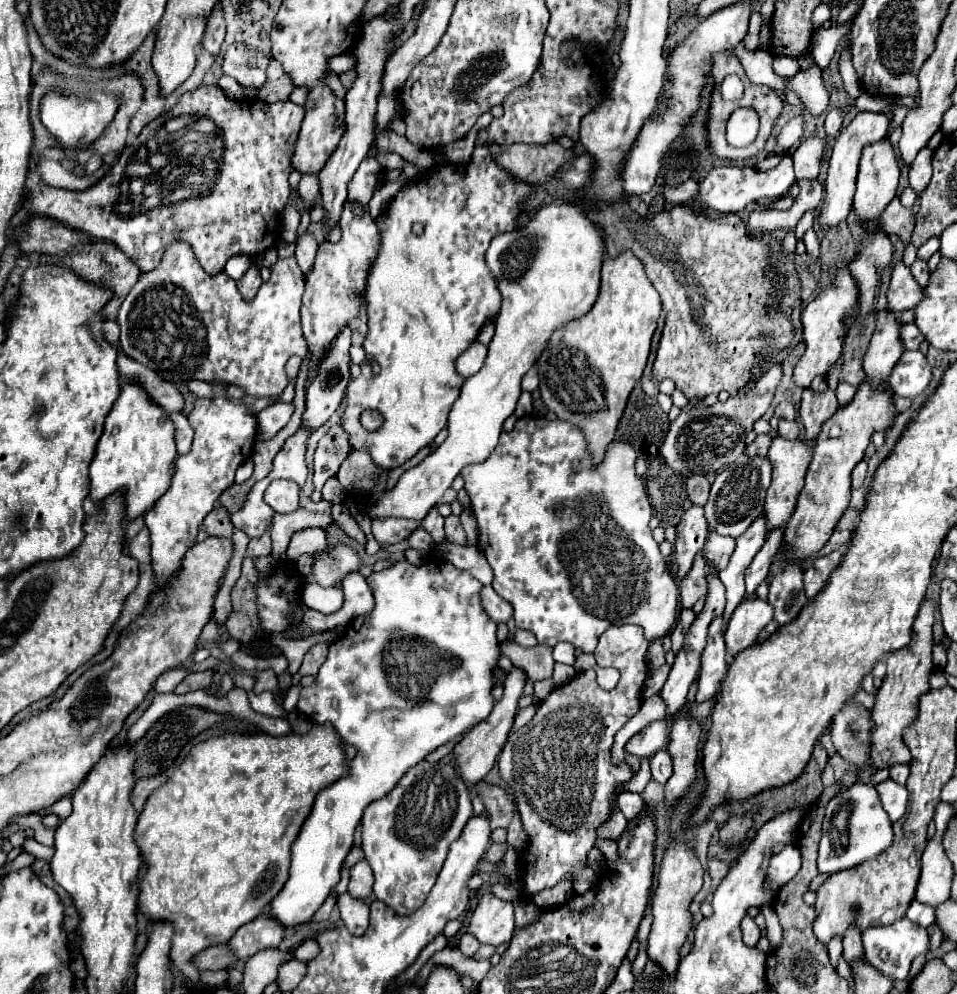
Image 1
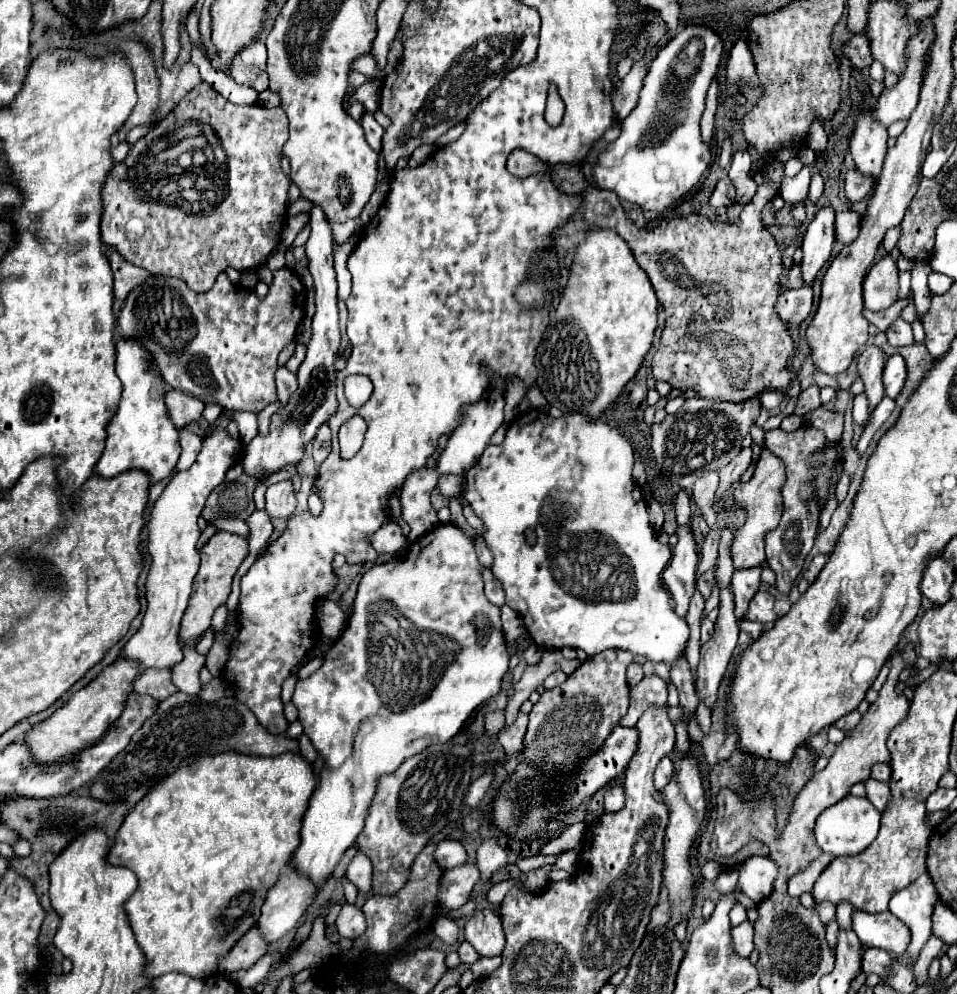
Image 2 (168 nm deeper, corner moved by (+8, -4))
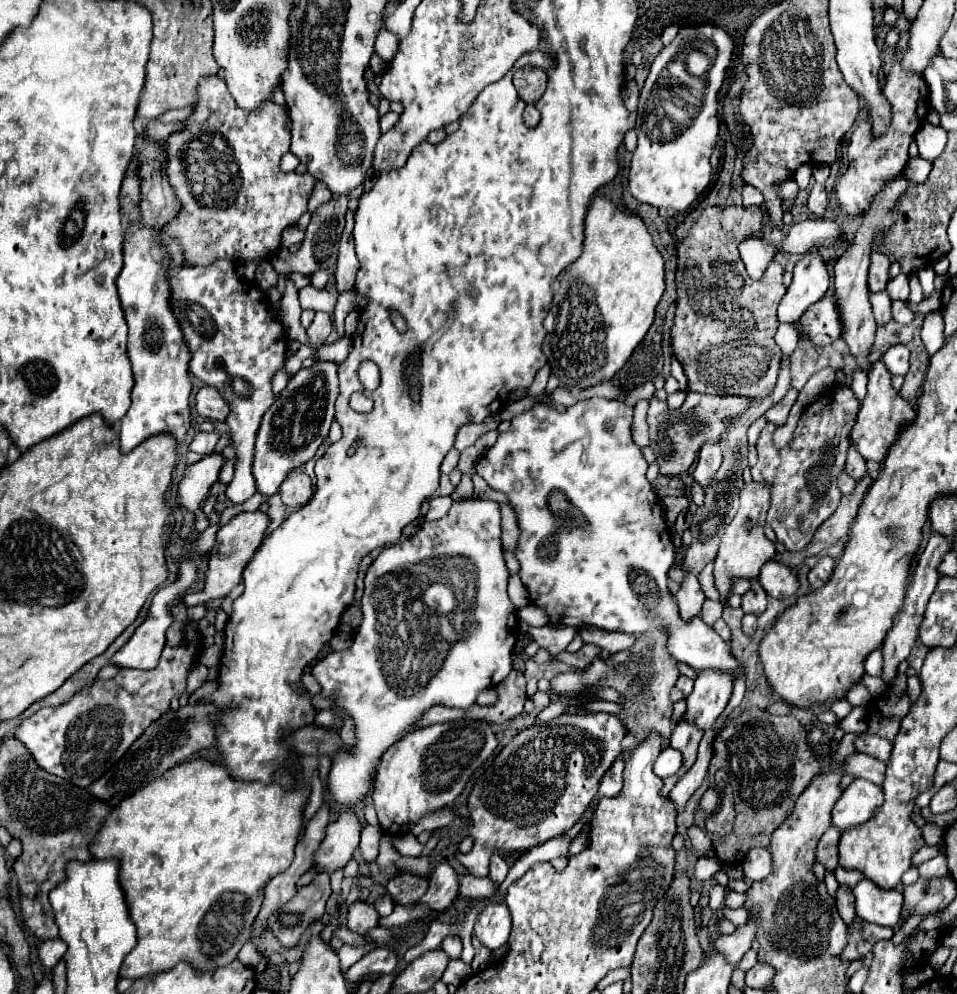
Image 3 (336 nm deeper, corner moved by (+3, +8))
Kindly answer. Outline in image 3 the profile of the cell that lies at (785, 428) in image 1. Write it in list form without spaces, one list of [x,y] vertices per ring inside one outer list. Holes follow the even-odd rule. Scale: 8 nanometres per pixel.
[[[833,384],[829,388],[829,394],[819,396],[813,404],[809,404],[805,408],[805,412],[801,414],[801,420],[797,424],[797,430],[795,430],[795,440],[791,440],[785,448],[777,450],[773,446],[773,432],[775,432],[773,424],[767,424],[763,428],[759,442],[757,442],[759,460],[751,468],[751,474],[753,474],[755,482],[763,482],[771,488],[771,508],[767,512],[767,524],[775,530],[777,538],[785,544],[787,550],[803,550],[815,536],[817,528],[835,512],[839,498],[841,498],[841,492],[837,488],[837,476],[845,468],[845,458],[847,458],[847,448],[849,448],[847,436],[851,432],[851,426],[855,424],[859,406],[861,406],[861,402],[857,400],[857,396],[853,394],[853,390],[849,386]]]

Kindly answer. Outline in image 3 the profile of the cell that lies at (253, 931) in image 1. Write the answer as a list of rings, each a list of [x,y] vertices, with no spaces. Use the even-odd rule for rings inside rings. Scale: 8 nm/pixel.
[[[353,810],[343,812],[339,820],[329,824],[327,836],[315,854],[315,864],[321,868],[321,872],[333,874],[351,860],[355,848],[359,846],[361,830],[361,820]]]

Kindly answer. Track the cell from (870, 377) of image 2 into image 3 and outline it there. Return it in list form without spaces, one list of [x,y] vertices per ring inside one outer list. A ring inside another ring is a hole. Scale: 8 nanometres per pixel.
[[[875,362],[869,370],[869,384],[867,384],[867,396],[861,402],[861,410],[857,414],[857,420],[853,424],[853,430],[849,434],[849,442],[857,446],[859,454],[877,466],[881,466],[887,458],[889,446],[897,440],[899,432],[917,418],[917,406],[913,402],[907,402],[899,396],[899,392],[891,386],[891,374],[883,366],[883,362]]]

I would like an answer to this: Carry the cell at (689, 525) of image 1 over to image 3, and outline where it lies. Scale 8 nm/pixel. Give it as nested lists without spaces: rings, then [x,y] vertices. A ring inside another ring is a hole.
[[[685,570],[685,582],[681,584],[677,596],[675,596],[675,602],[679,606],[679,616],[683,620],[691,620],[695,616],[699,616],[699,610],[703,606],[703,600],[705,600],[705,594],[697,582],[697,574],[695,572],[687,572]]]

